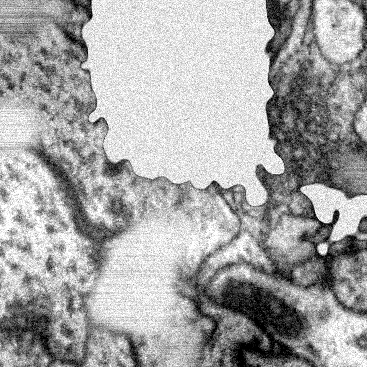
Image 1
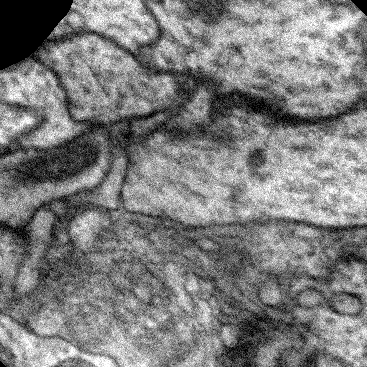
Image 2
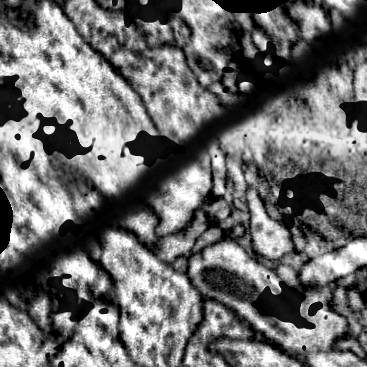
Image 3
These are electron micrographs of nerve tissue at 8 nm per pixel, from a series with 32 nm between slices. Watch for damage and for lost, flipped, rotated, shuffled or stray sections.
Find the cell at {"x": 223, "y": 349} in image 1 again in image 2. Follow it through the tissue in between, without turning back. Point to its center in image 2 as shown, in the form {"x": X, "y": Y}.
{"x": 28, "y": 83}

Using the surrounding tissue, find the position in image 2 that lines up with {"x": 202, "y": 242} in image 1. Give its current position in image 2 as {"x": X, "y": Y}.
{"x": 140, "y": 170}

